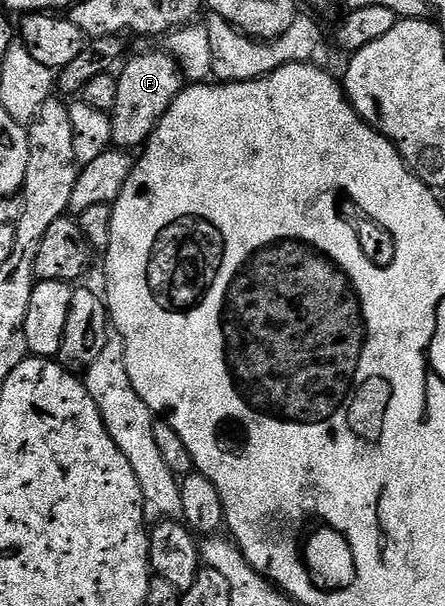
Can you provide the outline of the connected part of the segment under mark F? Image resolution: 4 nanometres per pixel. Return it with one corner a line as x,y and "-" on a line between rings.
167,51
159,52
129,56
119,70
116,78
117,95
110,116
112,145
121,151
139,150
156,130
156,124
160,122
162,115
166,115
170,103
174,103
180,90
185,88
186,78
180,71
180,62

